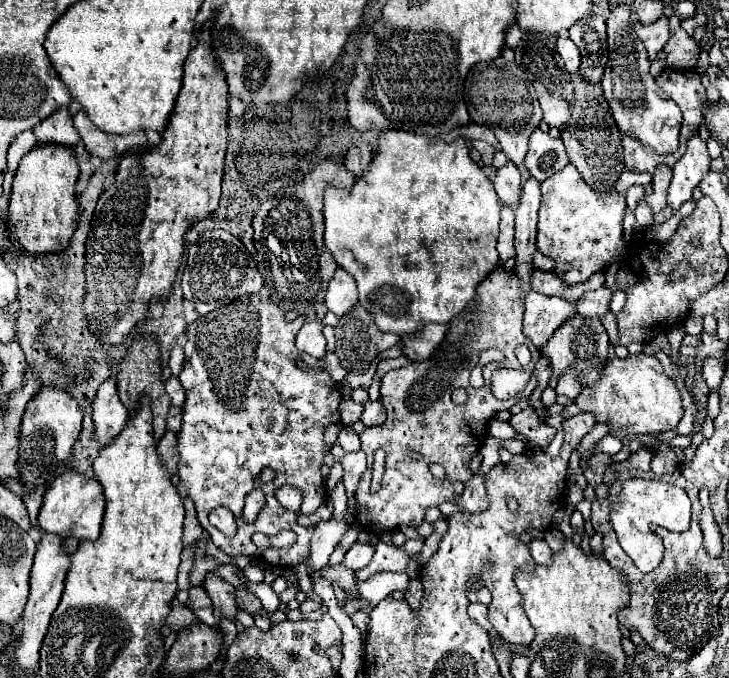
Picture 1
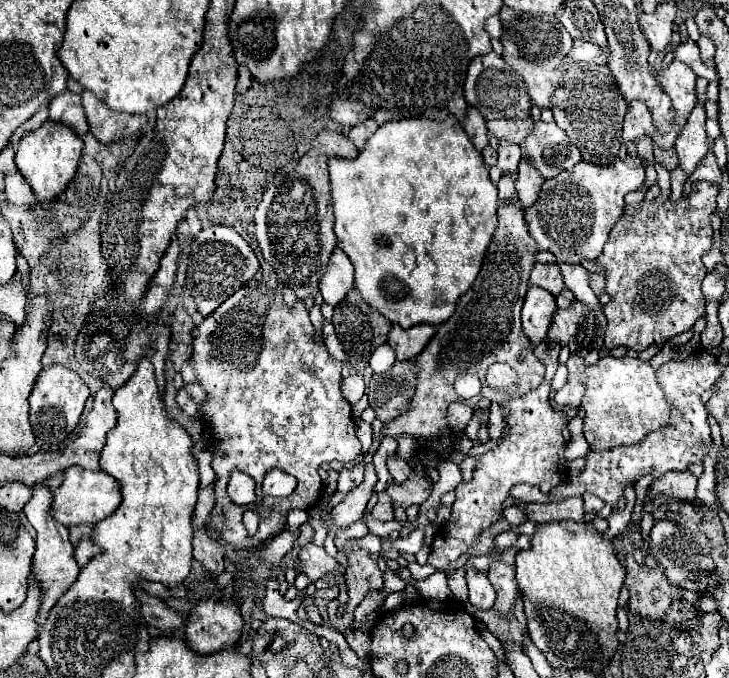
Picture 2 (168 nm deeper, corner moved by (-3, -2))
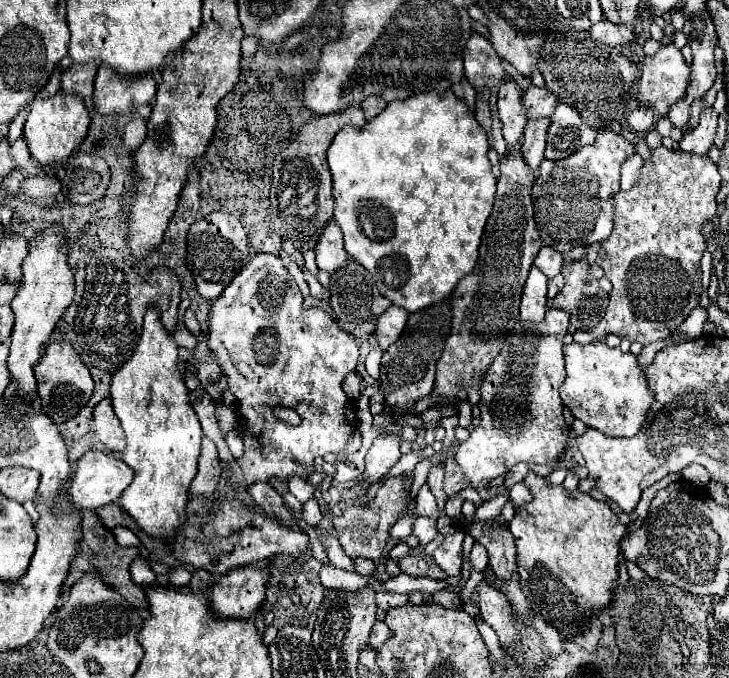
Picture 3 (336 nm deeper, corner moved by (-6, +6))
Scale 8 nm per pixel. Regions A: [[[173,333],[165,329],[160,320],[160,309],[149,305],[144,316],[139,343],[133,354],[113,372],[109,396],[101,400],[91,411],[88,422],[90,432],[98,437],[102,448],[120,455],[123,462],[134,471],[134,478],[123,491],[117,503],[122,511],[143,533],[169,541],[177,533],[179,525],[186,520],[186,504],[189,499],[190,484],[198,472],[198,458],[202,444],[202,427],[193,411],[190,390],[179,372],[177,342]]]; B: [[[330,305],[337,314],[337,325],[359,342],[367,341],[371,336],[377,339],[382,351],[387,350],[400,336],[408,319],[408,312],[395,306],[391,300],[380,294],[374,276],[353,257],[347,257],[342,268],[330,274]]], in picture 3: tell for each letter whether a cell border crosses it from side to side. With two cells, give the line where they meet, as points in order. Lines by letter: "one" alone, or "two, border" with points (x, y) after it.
A: two, border (108, 396), (114, 415), (123, 430), (123, 438), (126, 443), (120, 455)
B: two, border (391, 303), (374, 323), (373, 335)

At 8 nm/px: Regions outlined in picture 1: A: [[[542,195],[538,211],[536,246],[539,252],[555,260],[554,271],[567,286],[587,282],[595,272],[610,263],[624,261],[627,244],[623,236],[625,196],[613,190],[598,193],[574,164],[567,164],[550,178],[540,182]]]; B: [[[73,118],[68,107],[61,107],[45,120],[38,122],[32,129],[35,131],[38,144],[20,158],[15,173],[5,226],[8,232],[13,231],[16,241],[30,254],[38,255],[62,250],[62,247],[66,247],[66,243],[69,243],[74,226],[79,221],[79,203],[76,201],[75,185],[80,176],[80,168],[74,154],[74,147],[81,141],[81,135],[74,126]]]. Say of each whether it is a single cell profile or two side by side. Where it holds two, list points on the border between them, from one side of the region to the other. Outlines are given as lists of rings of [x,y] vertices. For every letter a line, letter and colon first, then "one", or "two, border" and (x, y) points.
A: one
B: two, border (38, 143), (48, 141), (73, 147)

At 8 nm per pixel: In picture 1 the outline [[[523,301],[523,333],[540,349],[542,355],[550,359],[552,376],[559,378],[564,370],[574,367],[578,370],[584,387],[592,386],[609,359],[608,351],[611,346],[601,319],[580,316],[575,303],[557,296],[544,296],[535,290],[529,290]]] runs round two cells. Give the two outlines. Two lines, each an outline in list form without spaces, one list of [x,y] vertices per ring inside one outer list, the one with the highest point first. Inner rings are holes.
[[[529,290],[523,298],[523,333],[538,349],[545,346],[565,320],[578,314],[575,303]]]
[[[575,314],[555,330],[553,336],[549,338],[545,346],[542,346],[540,351],[542,355],[550,359],[553,377],[559,378],[564,370],[574,367],[578,370],[579,377],[582,378],[582,383],[586,387],[592,386],[600,377],[601,369],[609,359],[610,346],[610,339],[601,319],[595,316],[585,317]]]

